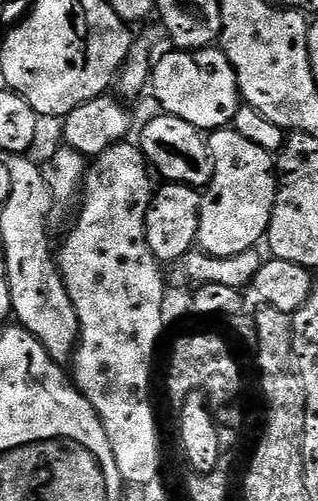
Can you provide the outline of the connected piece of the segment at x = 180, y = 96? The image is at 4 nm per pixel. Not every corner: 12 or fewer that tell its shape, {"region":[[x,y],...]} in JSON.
{"region":[[221,47],[169,50],[149,87],[163,113],[209,134],[244,101]]}

